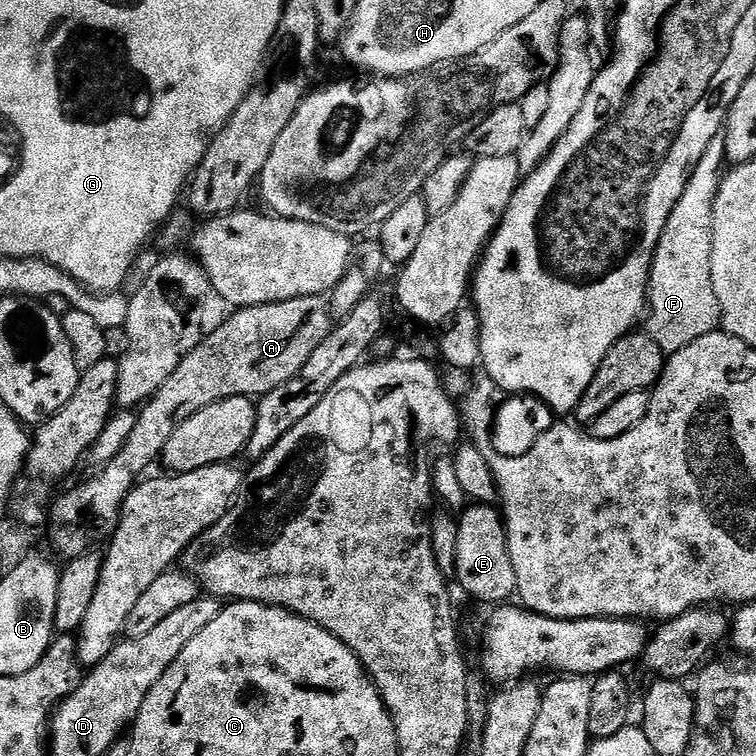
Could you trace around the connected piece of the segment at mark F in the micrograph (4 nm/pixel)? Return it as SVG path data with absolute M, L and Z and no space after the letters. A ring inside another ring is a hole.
M715 136L692 169L688 185L669 214L652 253L646 289L646 332L666 354L682 350L690 342L717 331L720 324L720 307L710 278L710 258L712 202L722 179L720 167L725 164L724 137Z

